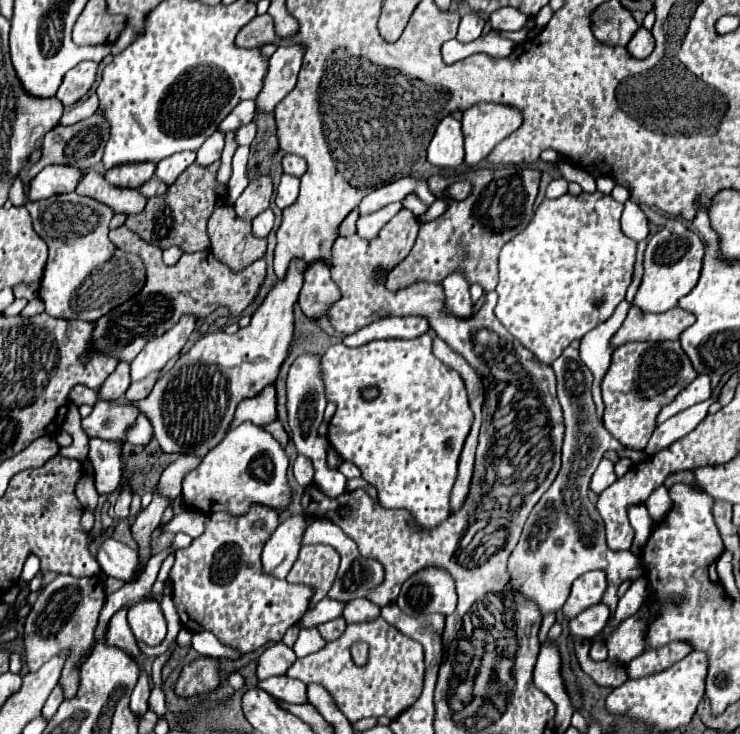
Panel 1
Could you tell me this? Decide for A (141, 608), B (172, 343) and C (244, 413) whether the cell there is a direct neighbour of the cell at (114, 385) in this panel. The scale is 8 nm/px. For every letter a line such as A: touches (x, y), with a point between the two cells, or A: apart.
A: apart
B: touches (129, 372)
C: apart

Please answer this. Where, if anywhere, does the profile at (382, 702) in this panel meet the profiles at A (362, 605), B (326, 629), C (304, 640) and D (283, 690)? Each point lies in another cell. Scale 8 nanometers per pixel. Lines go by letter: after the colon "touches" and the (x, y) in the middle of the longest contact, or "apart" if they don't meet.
A: touches (364, 621)
B: touches (339, 636)
C: touches (312, 651)
D: touches (296, 679)

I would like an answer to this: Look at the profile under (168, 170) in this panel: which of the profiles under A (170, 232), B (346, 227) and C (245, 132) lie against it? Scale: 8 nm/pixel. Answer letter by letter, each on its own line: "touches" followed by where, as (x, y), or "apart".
A: touches (181, 173)
B: apart
C: apart

